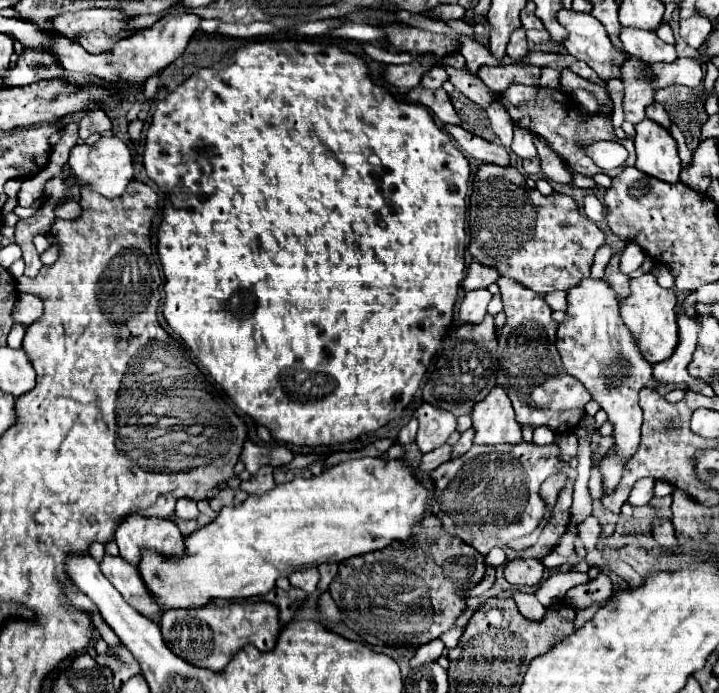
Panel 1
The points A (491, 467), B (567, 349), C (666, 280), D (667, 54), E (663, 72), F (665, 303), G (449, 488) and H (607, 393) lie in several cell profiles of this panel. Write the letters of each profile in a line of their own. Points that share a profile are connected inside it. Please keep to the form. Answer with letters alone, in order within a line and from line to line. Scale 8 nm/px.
A G
B H
C
D
E
F

